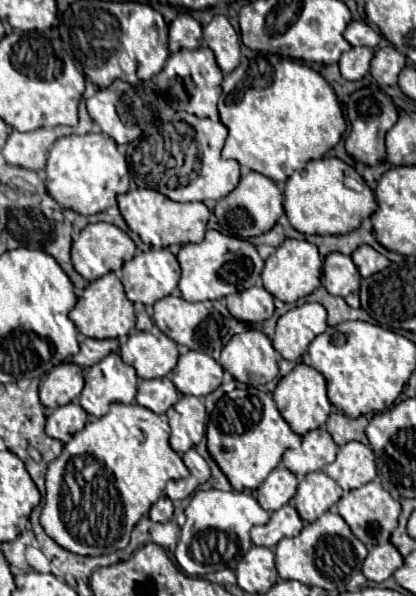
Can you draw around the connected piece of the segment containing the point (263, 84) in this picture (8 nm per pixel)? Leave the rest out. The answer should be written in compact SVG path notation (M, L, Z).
M263 54L245 60L223 78L221 90L219 114L221 122L229 130L223 156L235 158L241 166L247 166L249 170L259 172L275 182L285 182L293 170L303 170L309 160L323 158L341 140L341 134L347 128L335 90L319 72L299 60L281 58L277 54Z

